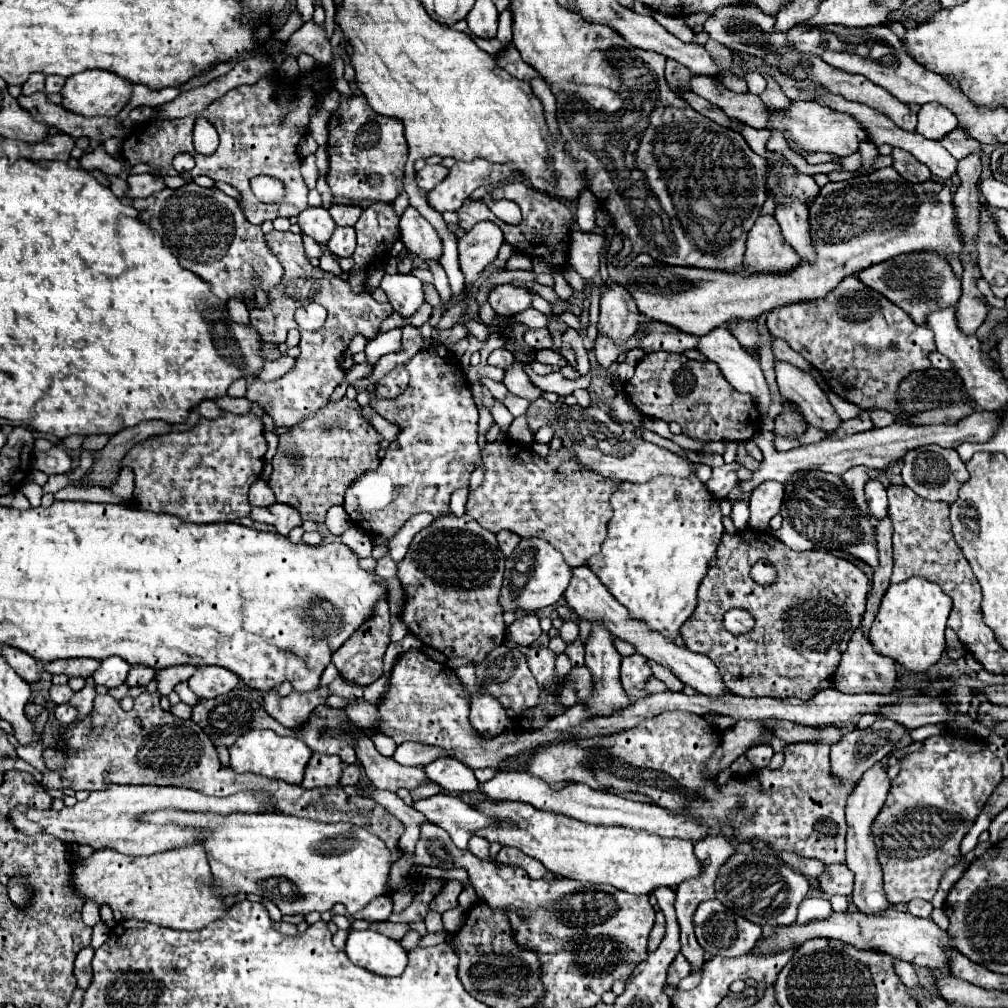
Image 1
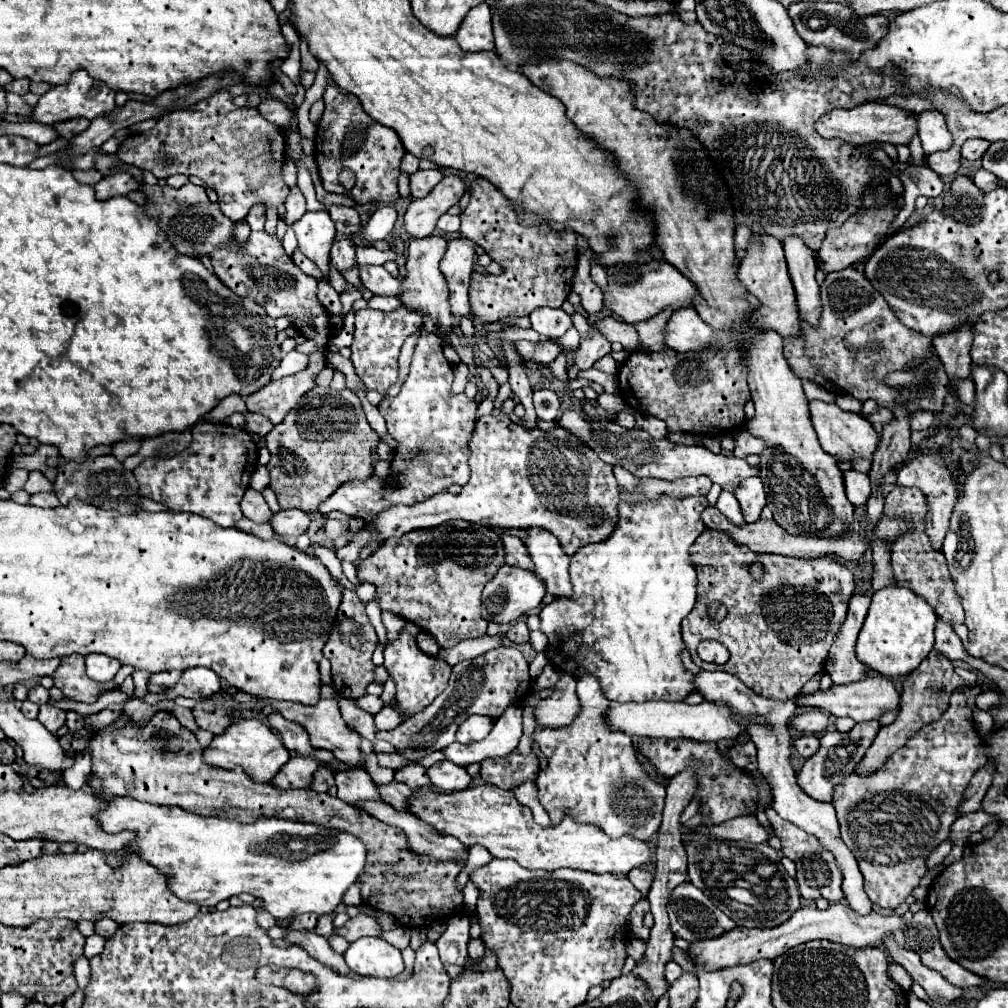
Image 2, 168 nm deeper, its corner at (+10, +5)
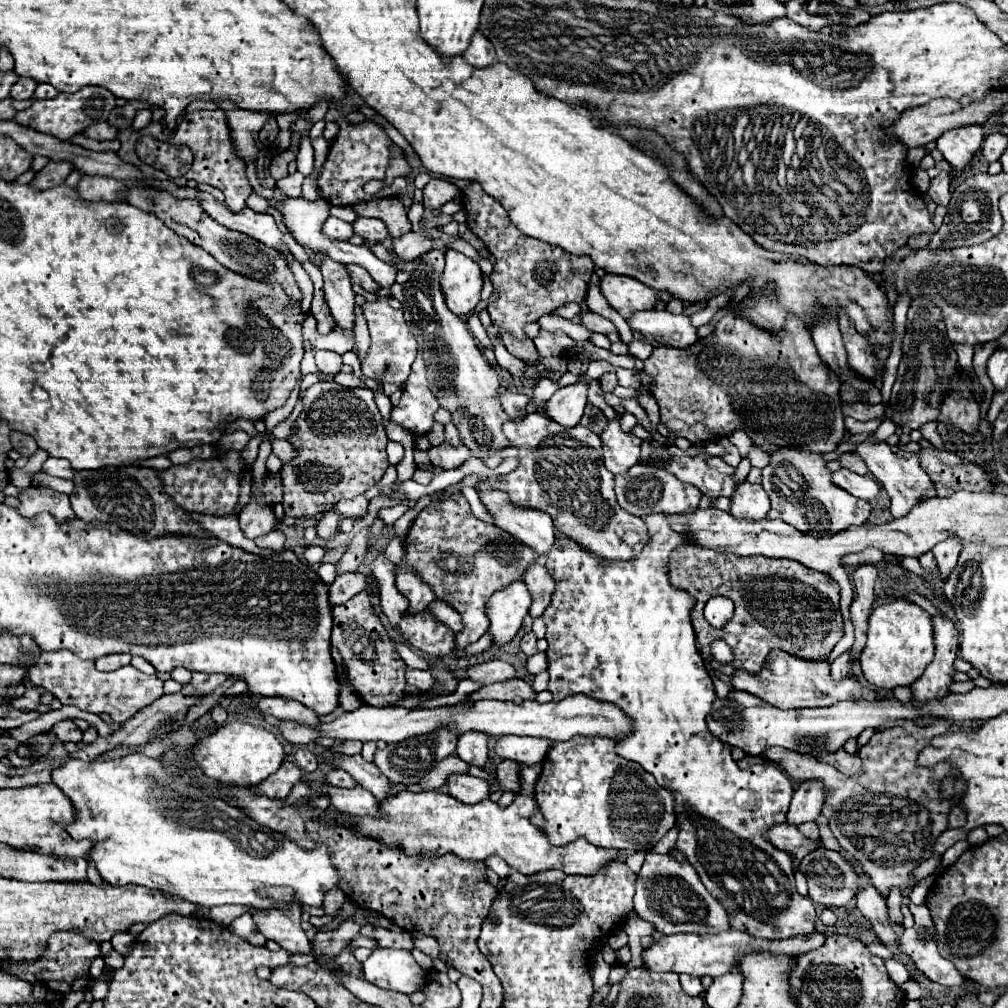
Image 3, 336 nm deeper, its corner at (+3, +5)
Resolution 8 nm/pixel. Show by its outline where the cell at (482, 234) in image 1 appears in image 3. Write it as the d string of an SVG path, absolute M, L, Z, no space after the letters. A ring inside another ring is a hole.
M447 249L445 257L447 257L447 265L441 277L443 293L447 297L449 309L455 315L465 317L479 303L483 273L473 259L465 257L455 249Z

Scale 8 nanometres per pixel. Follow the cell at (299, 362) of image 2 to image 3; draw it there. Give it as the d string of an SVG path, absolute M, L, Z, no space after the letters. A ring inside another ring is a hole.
M315 351L315 361L319 373L339 373L341 371L341 355L333 351Z

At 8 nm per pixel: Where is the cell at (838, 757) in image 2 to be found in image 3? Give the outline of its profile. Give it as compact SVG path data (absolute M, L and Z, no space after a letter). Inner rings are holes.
M815 779L803 781L793 795L787 821L793 825L799 825L803 821L817 821L821 815L823 803L825 803L823 783Z

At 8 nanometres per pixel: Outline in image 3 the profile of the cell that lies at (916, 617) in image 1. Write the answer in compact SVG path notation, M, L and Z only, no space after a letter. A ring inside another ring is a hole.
M893 599L873 609L867 631L867 645L859 657L863 677L879 687L893 689L897 685L911 685L935 657L933 619L919 605L907 599Z

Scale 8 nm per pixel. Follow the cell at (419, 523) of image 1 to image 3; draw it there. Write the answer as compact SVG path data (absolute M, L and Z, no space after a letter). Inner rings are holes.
M323 563L317 567L317 573L321 581L327 581L327 585L331 585L331 581L335 581L337 577L337 563Z

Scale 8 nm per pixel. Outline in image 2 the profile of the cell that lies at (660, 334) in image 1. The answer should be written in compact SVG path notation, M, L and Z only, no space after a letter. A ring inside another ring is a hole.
M604 317L604 319L594 321L594 327L598 327L600 333L604 333L604 337L608 337L610 343L618 341L630 353L638 349L638 333L636 333L634 325L628 325L616 317Z

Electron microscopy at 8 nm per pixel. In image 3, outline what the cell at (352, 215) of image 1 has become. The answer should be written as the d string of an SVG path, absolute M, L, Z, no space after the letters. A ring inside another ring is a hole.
M357 217L353 221L353 231L367 241L381 241L389 235L385 223L381 219L371 219L371 217Z

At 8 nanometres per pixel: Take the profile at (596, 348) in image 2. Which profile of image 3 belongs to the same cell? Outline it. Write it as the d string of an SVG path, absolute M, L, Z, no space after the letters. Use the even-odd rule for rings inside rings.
M591 361L587 371L583 375L579 375L577 383L555 391L555 395L545 405L547 415L563 427L573 427L575 423L579 423L579 419L585 411L585 405L587 405L589 383L599 379L603 373L607 373L611 369L613 369L613 365L607 361Z

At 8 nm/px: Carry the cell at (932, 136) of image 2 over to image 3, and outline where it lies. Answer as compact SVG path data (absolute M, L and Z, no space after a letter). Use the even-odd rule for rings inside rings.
M981 125L955 127L945 131L937 141L937 149L943 153L945 161L953 167L953 171L967 171L971 167L973 153L981 147L983 129Z

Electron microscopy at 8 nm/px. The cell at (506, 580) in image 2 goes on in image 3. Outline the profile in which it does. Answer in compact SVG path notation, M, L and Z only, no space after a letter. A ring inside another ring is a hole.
M521 579L513 581L509 587L501 591L495 591L487 599L485 613L491 621L489 633L493 635L495 643L509 643L517 635L525 615L529 613L531 601L533 597Z

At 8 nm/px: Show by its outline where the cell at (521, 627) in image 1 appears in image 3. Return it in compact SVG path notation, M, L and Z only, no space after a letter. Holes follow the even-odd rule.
M529 631L529 633L523 635L523 639L521 639L521 651L525 655L529 655L529 657L537 653L537 637L535 637L533 631Z

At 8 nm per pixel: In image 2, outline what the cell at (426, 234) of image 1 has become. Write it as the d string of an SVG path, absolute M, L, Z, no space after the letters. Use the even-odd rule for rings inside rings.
M426 237L426 239L410 239L408 243L408 259L406 259L406 279L402 279L402 295L398 297L400 303L410 309L410 311L418 311L424 313L432 319L432 323L444 331L444 333L452 333L452 325L454 325L454 317L450 313L450 305L448 305L448 285L444 281L444 275L440 271L440 259L446 253L446 245L448 241L444 237Z

